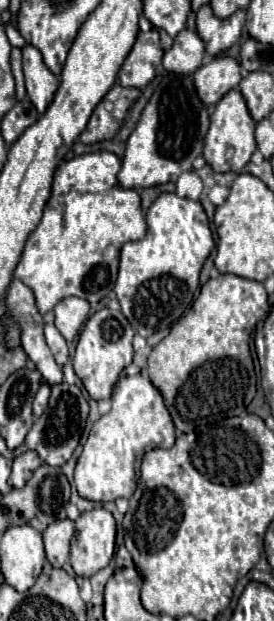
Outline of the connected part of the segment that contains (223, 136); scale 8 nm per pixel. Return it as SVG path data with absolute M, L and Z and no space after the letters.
M234 88L230 90L214 108L210 116L210 130L204 138L204 160L214 168L214 172L240 172L248 162L250 156L256 150L256 140L254 140L254 128L256 122L252 120L246 100L242 98L240 90Z

